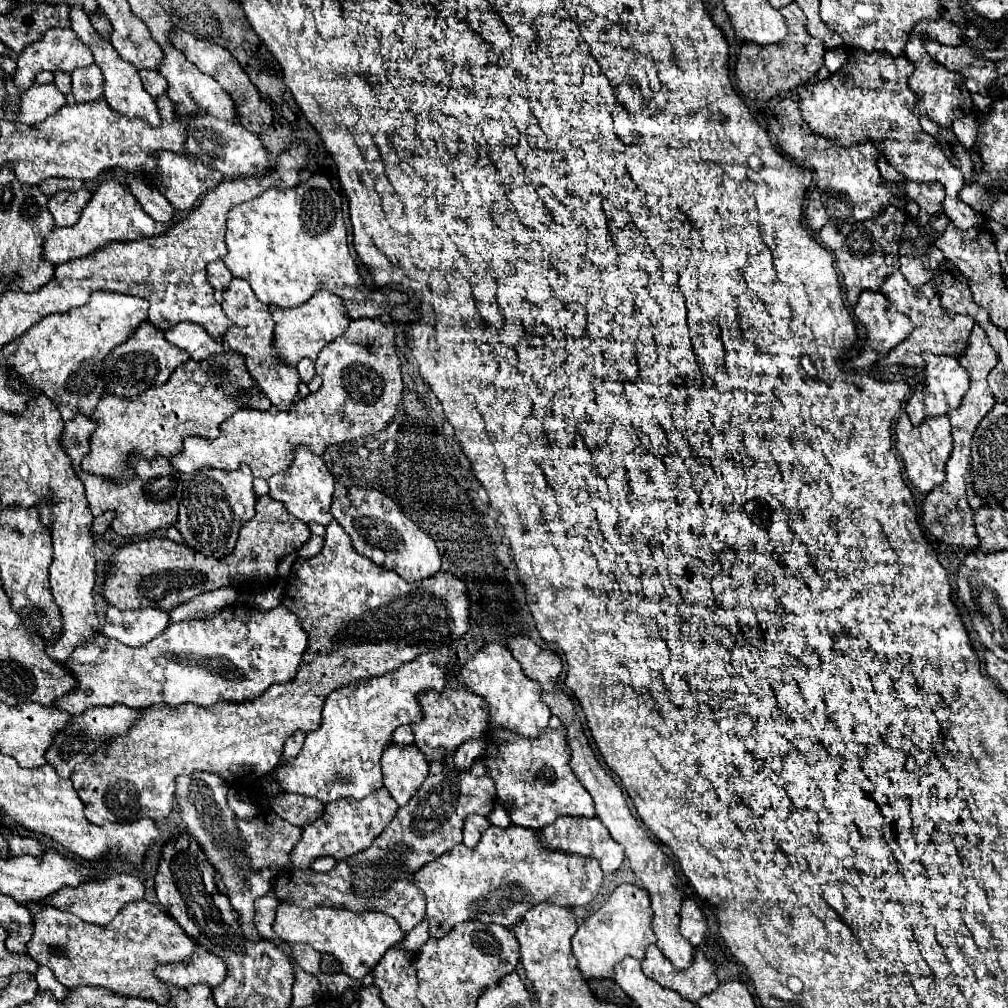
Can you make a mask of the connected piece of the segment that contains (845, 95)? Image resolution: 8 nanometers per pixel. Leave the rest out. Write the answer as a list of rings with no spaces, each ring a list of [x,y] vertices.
[[[851,49],[847,63],[833,73],[831,79],[809,87],[813,91],[811,99],[801,97],[799,103],[803,119],[811,129],[833,137],[843,147],[853,143],[873,143],[885,159],[901,175],[905,175],[905,179],[941,181],[947,193],[943,207],[955,227],[971,229],[975,225],[983,225],[985,217],[977,215],[973,207],[957,199],[957,193],[965,185],[961,171],[947,161],[937,141],[921,129],[919,119],[913,113],[917,97],[907,83],[912,73],[913,65],[905,59],[905,55],[893,57],[883,51],[865,53],[861,49]]]

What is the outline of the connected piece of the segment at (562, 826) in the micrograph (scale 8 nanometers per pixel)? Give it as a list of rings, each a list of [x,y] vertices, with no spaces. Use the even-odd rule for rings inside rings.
[[[561,817],[557,819],[553,825],[547,825],[545,829],[541,829],[541,841],[545,847],[553,847],[553,849],[561,849],[567,853],[577,853],[583,857],[595,857],[601,863],[603,873],[613,873],[621,867],[623,859],[625,859],[625,849],[621,845],[617,845],[617,841],[611,839],[609,831],[605,829],[605,825],[597,819],[585,819],[585,817]]]

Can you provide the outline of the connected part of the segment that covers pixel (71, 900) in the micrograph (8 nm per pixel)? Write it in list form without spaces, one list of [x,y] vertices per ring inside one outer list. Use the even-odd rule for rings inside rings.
[[[121,873],[121,875],[113,875],[111,879],[105,879],[105,881],[81,883],[81,887],[63,887],[61,891],[57,891],[57,895],[53,895],[53,899],[45,899],[45,903],[41,903],[41,907],[37,907],[35,903],[29,903],[29,911],[35,915],[37,911],[45,909],[45,905],[51,905],[51,907],[57,907],[61,911],[69,911],[87,923],[107,925],[117,917],[117,913],[127,903],[143,899],[143,889],[145,889],[143,881],[137,875]]]

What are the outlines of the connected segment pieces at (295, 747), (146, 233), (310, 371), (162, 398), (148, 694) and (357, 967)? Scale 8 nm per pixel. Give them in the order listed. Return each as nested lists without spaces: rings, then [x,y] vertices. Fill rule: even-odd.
[[[295,731],[287,741],[285,741],[285,749],[283,749],[283,759],[291,759],[295,757],[305,741],[305,733],[303,731]]]
[[[105,181],[93,193],[91,201],[85,205],[79,221],[73,227],[55,227],[49,235],[45,235],[43,259],[47,259],[53,265],[59,265],[71,259],[87,257],[93,251],[107,247],[113,241],[135,241],[135,239],[155,237],[155,235],[159,235],[155,221],[143,211],[143,207],[133,197],[133,193],[117,181]]]
[[[303,359],[303,361],[299,361],[297,371],[299,371],[301,381],[303,383],[309,383],[313,379],[313,375],[315,375],[315,363],[311,359]]]
[[[227,351],[227,355],[217,355],[205,361],[189,359],[187,363],[179,365],[171,373],[169,381],[161,387],[151,387],[133,399],[107,395],[99,401],[91,415],[97,427],[91,433],[91,449],[83,457],[81,469],[111,481],[133,479],[135,473],[131,459],[145,457],[147,461],[153,461],[159,455],[173,459],[185,437],[215,439],[219,435],[219,425],[241,409],[241,405],[249,405],[259,411],[267,411],[271,407],[271,401],[259,393],[259,387],[247,373],[243,355]],[[239,389],[245,389],[247,399],[233,399],[233,393]]]
[[[233,603],[219,609],[207,619],[187,619],[181,623],[169,623],[169,627],[149,641],[145,647],[125,647],[115,639],[97,635],[85,643],[79,643],[63,667],[73,675],[77,685],[63,697],[55,699],[53,707],[79,715],[99,705],[123,703],[133,709],[145,709],[157,703],[181,705],[195,703],[209,707],[217,701],[251,701],[259,697],[273,683],[287,683],[295,677],[301,663],[301,655],[307,647],[307,635],[297,621],[297,615],[283,605],[271,611],[257,611],[249,603]]]
[[[291,903],[277,907],[273,929],[287,943],[305,943],[319,953],[333,955],[341,963],[343,973],[353,979],[363,979],[379,963],[383,953],[405,937],[395,919],[379,911],[365,911],[363,915],[355,915],[347,907],[313,907],[305,911]]]

